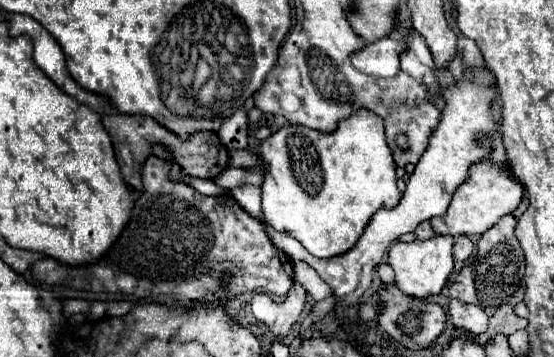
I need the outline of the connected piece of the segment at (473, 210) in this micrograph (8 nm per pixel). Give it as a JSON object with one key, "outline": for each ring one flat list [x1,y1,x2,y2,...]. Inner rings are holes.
{"outline":[[485,159,471,167,469,179,455,191,447,213,431,219,431,227,439,235,453,235,453,237,455,235,481,235,491,225,495,225,501,217,505,217,507,213,513,213,517,205,521,203,521,199,523,199,523,185,515,177,505,175,501,163]]}

